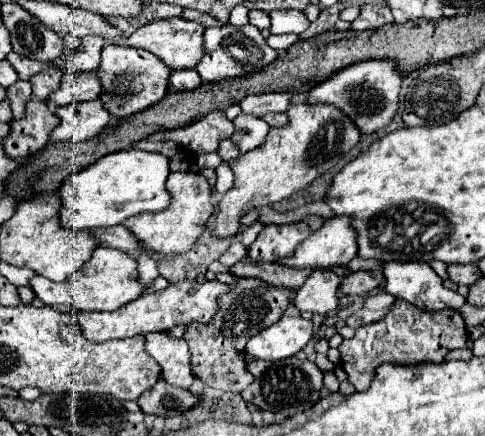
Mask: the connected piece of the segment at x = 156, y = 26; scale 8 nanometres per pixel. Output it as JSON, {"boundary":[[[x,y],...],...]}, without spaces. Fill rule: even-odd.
{"boundary":[[[182,17],[158,19],[158,21],[152,21],[152,23],[140,27],[136,33],[132,33],[126,39],[126,43],[130,47],[148,49],[156,57],[160,57],[164,61],[164,65],[168,65],[172,71],[176,71],[176,69],[190,69],[190,67],[198,65],[200,57],[204,57],[204,27],[200,23],[186,21]]]}

